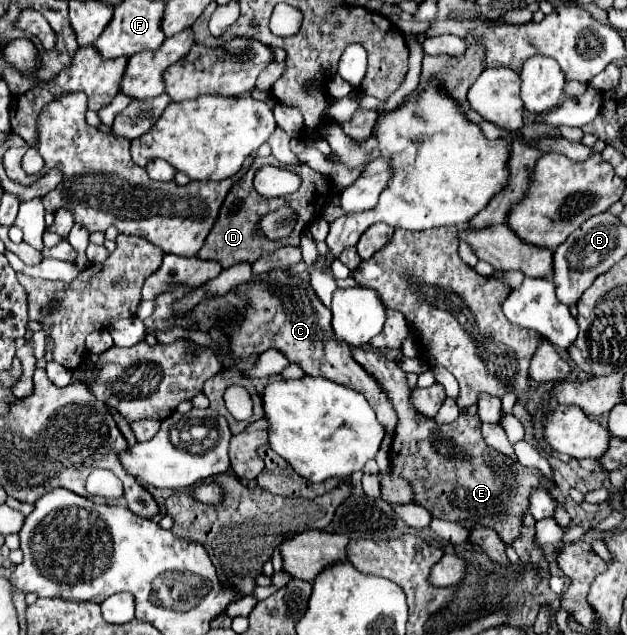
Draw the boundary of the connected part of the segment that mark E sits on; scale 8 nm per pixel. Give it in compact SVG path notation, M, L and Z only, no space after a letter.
M353 349L351 353L355 361L375 377L397 411L391 459L395 473L403 475L413 485L417 505L423 505L437 519L473 519L481 525L489 525L499 533L503 543L513 543L521 533L523 513L529 509L529 493L533 487L541 487L541 471L523 467L491 449L481 437L477 415L461 411L453 423L445 425L421 415L411 403L413 389L407 385L407 375L395 361L373 353L373 349Z

